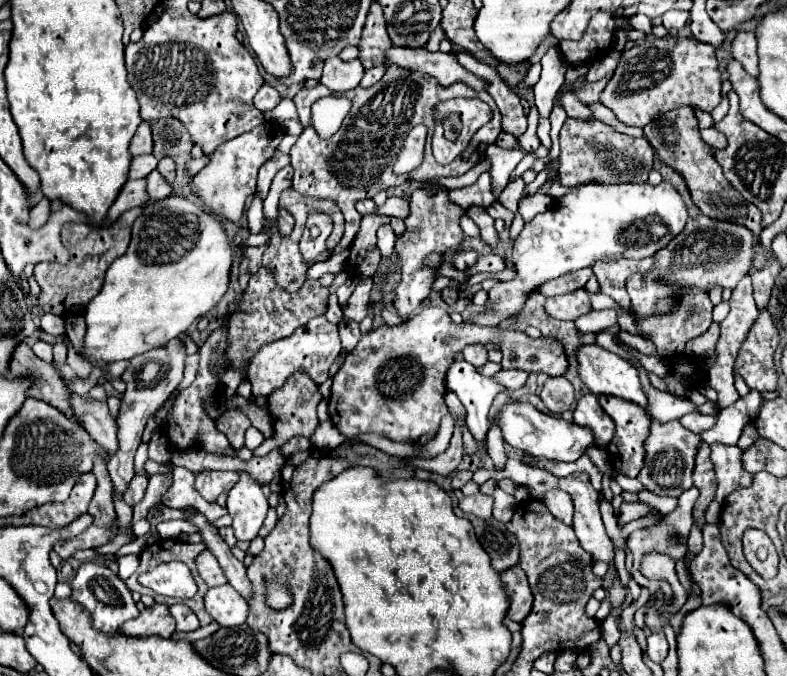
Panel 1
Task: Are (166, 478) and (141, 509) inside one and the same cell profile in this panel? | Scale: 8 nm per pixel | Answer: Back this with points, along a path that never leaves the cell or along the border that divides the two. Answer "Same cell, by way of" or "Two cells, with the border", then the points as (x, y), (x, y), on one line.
Same cell, by way of (155, 493)

